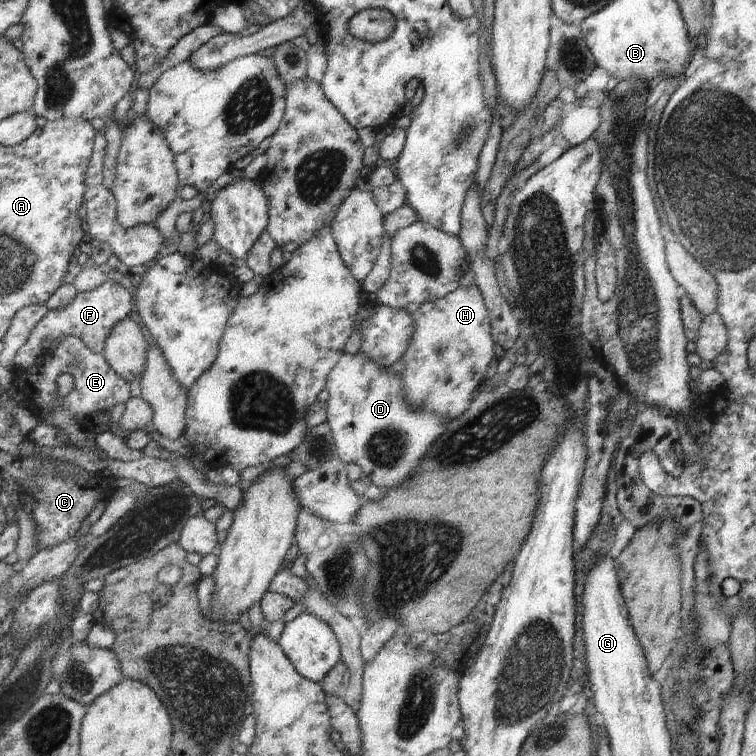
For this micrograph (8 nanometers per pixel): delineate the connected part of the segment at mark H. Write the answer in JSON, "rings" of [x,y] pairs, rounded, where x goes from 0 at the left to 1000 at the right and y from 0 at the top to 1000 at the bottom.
{"rings":[[[630,374],[611,377],[591,393],[563,398],[546,414],[546,419],[550,439],[536,468],[537,487],[532,492],[541,530],[553,540],[569,538],[594,556],[604,554],[626,538],[628,519],[643,508],[646,487],[653,474],[659,474],[649,409],[646,407],[639,382]]]}

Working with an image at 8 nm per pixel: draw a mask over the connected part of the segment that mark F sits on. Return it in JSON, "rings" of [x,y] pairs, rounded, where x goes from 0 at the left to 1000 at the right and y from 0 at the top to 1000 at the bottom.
{"rings":[[[146,369],[127,384],[104,388],[95,401],[79,410],[67,410],[50,429],[37,455],[26,462],[21,475],[22,484],[33,488],[53,481],[62,470],[62,464],[56,458],[61,447],[74,450],[79,455],[87,446],[102,444],[108,447],[122,463],[138,468],[148,438],[157,426],[175,421],[175,415],[177,415],[177,392],[151,369]]]}

